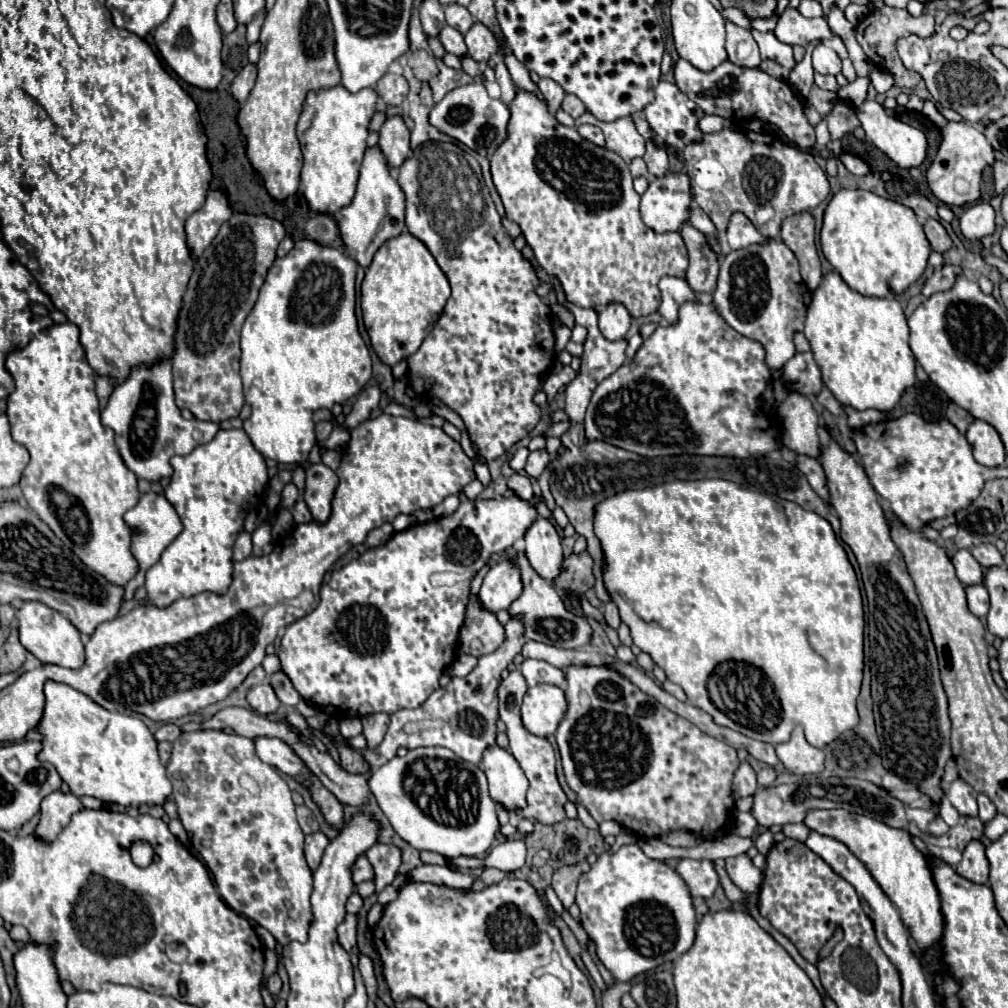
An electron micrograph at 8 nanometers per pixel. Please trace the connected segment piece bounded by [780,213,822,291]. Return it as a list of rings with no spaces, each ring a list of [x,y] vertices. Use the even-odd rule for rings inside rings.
[[[800,213],[786,217],[782,223],[782,241],[796,255],[800,263],[800,275],[810,291],[814,291],[822,281],[820,259],[814,245],[814,219],[810,213]]]

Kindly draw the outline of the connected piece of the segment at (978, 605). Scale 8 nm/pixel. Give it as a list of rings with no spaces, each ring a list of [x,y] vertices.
[[[970,585],[966,587],[968,607],[976,617],[984,617],[988,613],[988,591],[984,585]]]

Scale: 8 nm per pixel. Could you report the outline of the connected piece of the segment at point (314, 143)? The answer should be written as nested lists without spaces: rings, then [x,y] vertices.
[[[342,85],[308,95],[298,121],[298,139],[304,155],[302,191],[312,211],[334,215],[352,203],[358,169],[366,151],[368,123],[376,111],[376,101],[378,95],[374,89],[350,93]]]

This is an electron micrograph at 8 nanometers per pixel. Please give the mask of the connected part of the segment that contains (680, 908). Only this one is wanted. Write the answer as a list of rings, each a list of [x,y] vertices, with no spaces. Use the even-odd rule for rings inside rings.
[[[624,845],[616,853],[604,851],[588,873],[580,877],[576,891],[576,905],[580,907],[580,923],[596,945],[596,955],[616,981],[630,981],[662,963],[676,961],[694,943],[696,915],[688,885],[680,875],[666,865],[646,857],[636,845]]]

